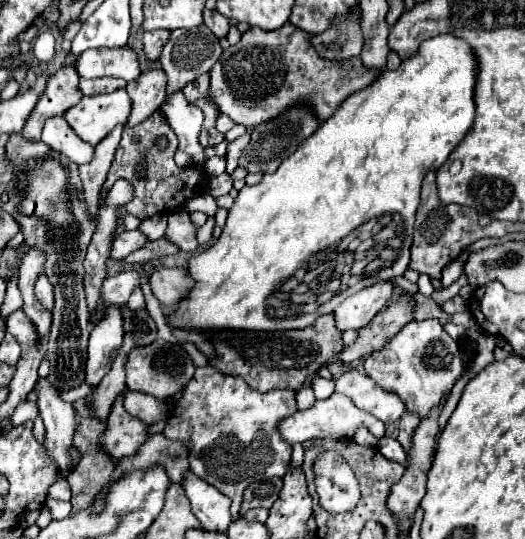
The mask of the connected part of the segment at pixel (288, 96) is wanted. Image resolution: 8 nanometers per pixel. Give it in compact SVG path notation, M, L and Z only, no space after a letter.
M289 22L273 32L249 28L241 34L241 40L235 46L225 48L221 58L215 62L207 90L209 102L217 104L219 112L245 128L271 120L299 102L309 104L319 120L327 120L345 98L375 82L377 70L365 68L359 58L343 64L327 62L317 56L309 38L311 36L307 32L291 26Z

